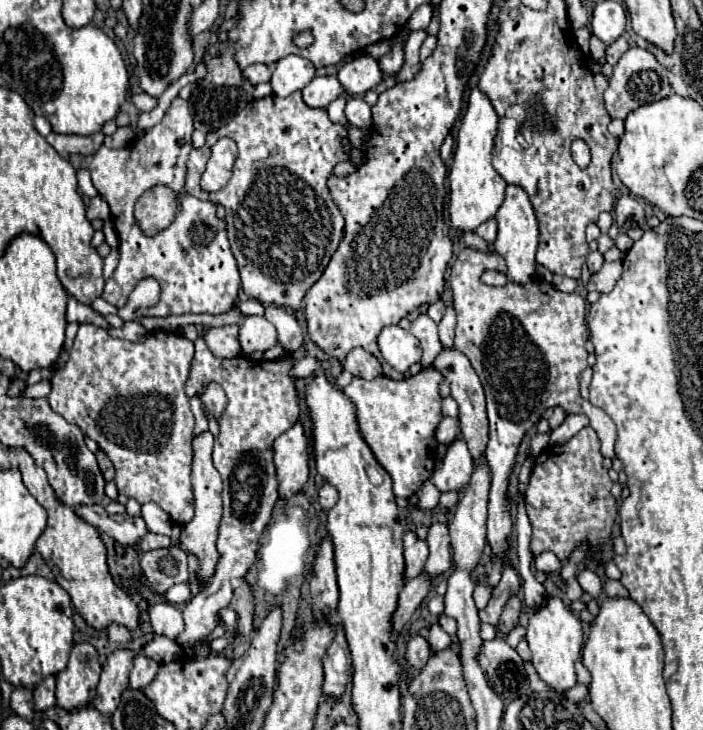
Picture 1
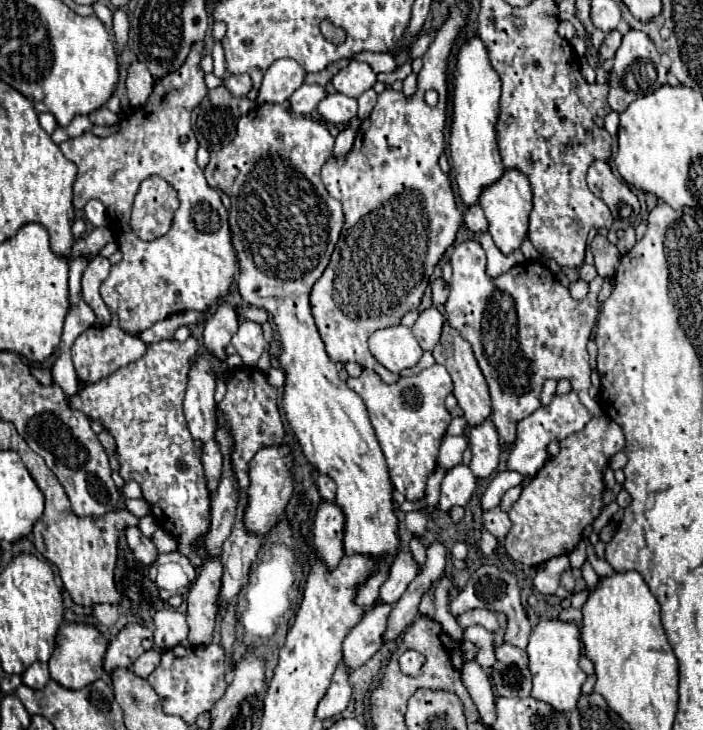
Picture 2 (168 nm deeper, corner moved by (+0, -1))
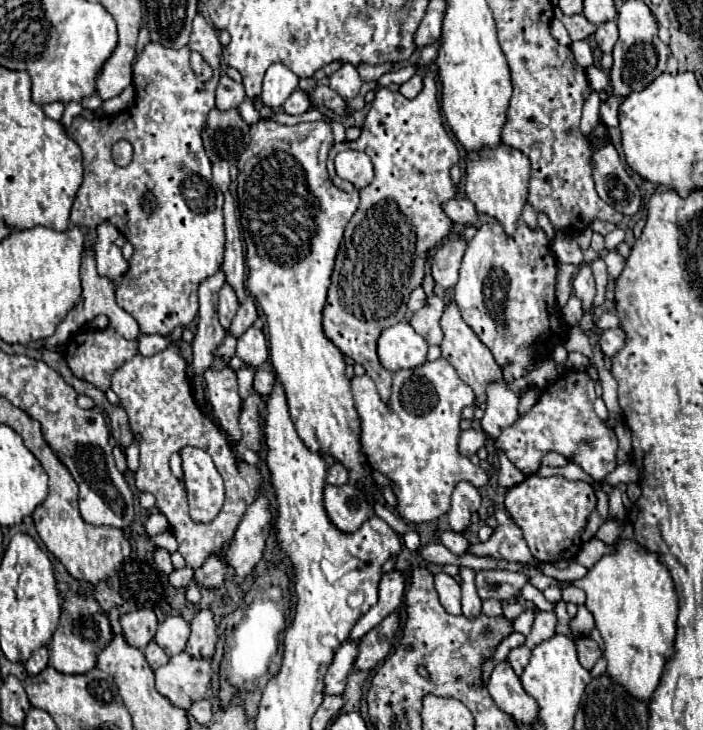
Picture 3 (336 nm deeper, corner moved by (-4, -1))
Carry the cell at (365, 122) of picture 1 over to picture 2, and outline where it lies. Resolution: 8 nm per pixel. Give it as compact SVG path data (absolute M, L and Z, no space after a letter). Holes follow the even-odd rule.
M329 93L319 103L317 111L325 117L325 121L331 121L335 125L347 125L353 117L357 117L357 99L341 93Z

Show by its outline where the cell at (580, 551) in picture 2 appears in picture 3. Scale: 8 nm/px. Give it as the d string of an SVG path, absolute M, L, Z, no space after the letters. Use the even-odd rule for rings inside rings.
M623 541L613 555L601 557L583 579L573 583L587 595L587 609L595 617L607 659L607 675L615 683L623 683L635 699L651 701L655 687L663 677L667 659L675 653L675 621L677 621L677 595L671 575L661 565L657 553L649 553L635 541Z

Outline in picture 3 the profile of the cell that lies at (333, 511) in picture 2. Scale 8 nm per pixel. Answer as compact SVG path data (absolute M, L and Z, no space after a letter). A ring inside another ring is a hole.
M353 483L341 487L325 485L323 501L331 523L343 533L355 533L371 517L367 495Z

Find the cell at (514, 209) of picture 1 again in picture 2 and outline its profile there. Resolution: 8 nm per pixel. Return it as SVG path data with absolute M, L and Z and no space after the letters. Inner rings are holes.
M505 169L501 179L497 179L495 183L487 185L481 191L479 205L485 211L485 217L487 217L487 223L489 223L489 233L493 235L495 245L505 255L519 249L525 233L529 231L529 211L533 207L533 203L531 203L531 185L529 185L527 175L517 171L517 169Z

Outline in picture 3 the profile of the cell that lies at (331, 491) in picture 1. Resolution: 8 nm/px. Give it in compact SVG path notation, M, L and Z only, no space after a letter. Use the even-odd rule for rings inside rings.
M333 463L333 467L331 467L329 473L327 473L327 483L339 487L339 485L343 485L343 483L347 483L347 481L349 481L347 469L345 469L341 463Z

